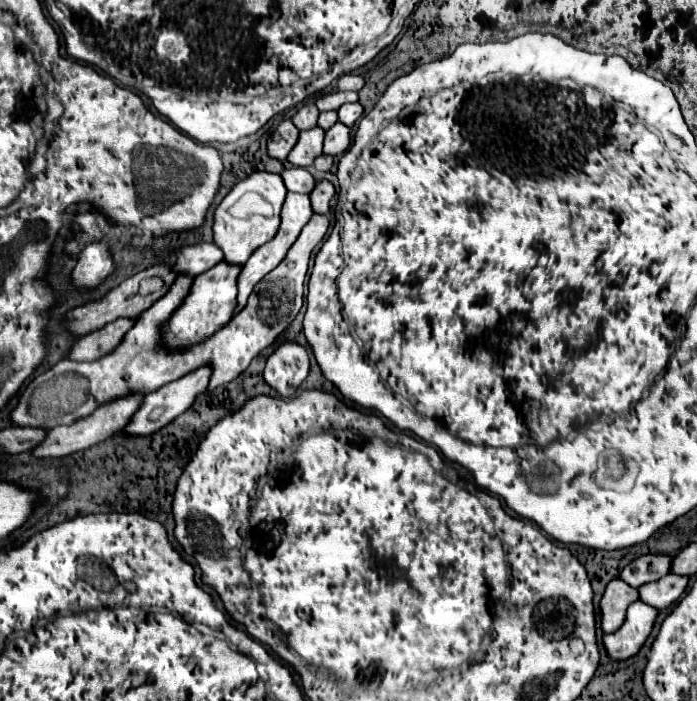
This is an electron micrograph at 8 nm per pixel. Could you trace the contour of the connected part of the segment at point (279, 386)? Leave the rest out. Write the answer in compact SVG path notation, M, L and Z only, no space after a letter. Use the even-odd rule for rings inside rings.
M283 342L269 358L263 372L265 382L283 398L293 398L309 374L309 354L297 342Z

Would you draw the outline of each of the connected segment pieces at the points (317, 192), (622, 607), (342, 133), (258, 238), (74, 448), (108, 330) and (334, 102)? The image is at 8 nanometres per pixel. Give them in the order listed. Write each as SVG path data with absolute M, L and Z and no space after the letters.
M321 180L315 184L315 190L309 194L311 198L311 208L315 214L329 214L329 202L335 194L335 188L331 182Z
M617 578L607 584L601 604L599 604L603 634L609 634L609 632L615 632L621 628L621 624L625 622L625 612L627 612L629 604L633 604L635 600L639 600L637 590L631 588L629 584L625 584L623 580Z
M337 122L333 124L333 128L329 128L325 132L325 142L323 142L323 154L329 154L333 158L341 156L351 144L351 128L347 128L345 124Z
M253 172L245 180L237 182L231 188L231 192L221 200L221 204L215 210L213 242L223 250L227 264L243 266L259 246L275 238L281 224L279 214L285 194L287 190L279 174Z
M129 396L129 398L121 398L121 400L115 400L115 402L103 404L91 416L81 418L81 420L73 422L71 426L57 426L57 428L49 430L45 440L31 454L35 458L63 458L63 456L87 450L87 448L91 448L99 442L105 442L107 438L111 438L115 432L119 432L129 422L129 418L141 406L141 402L143 402L143 396Z
M119 318L87 336L81 336L69 350L67 358L73 362L91 362L91 360L97 360L97 358L109 354L113 348L117 348L117 344L123 340L125 332L133 324L135 324L135 320L131 320L131 318Z
M335 92L335 94L327 94L327 96L317 98L315 104L317 104L319 112L325 112L325 110L339 110L347 102L357 102L357 92Z

